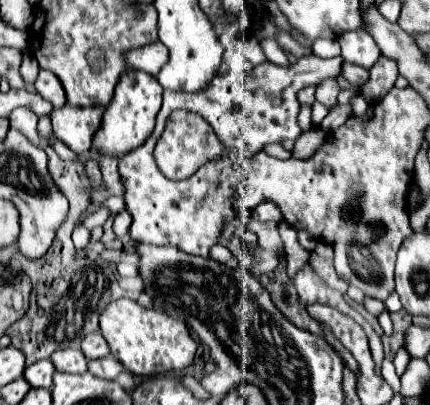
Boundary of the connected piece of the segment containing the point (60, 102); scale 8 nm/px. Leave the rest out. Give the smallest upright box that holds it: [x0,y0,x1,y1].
[34,69,66,107]

